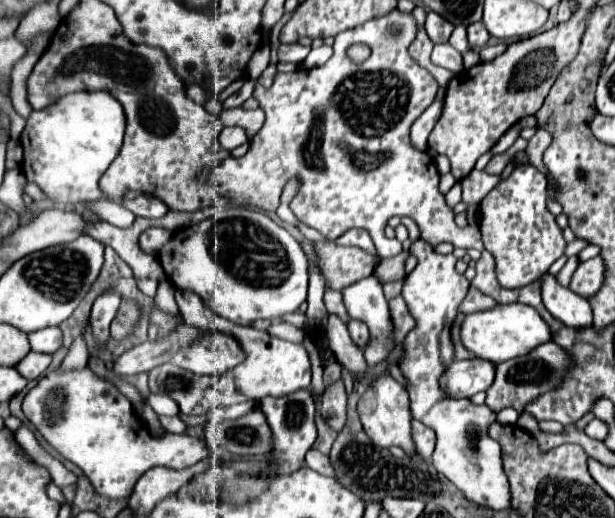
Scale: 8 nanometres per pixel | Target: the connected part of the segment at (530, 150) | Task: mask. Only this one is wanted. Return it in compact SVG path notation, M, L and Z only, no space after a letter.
M537 130L537 134L529 140L529 144L527 144L527 150L525 150L525 154L527 154L527 160L529 160L529 164L531 166L535 166L539 172L543 172L543 174L547 174L547 166L543 164L543 152L549 148L549 144L551 144L551 134L547 134L547 130Z

